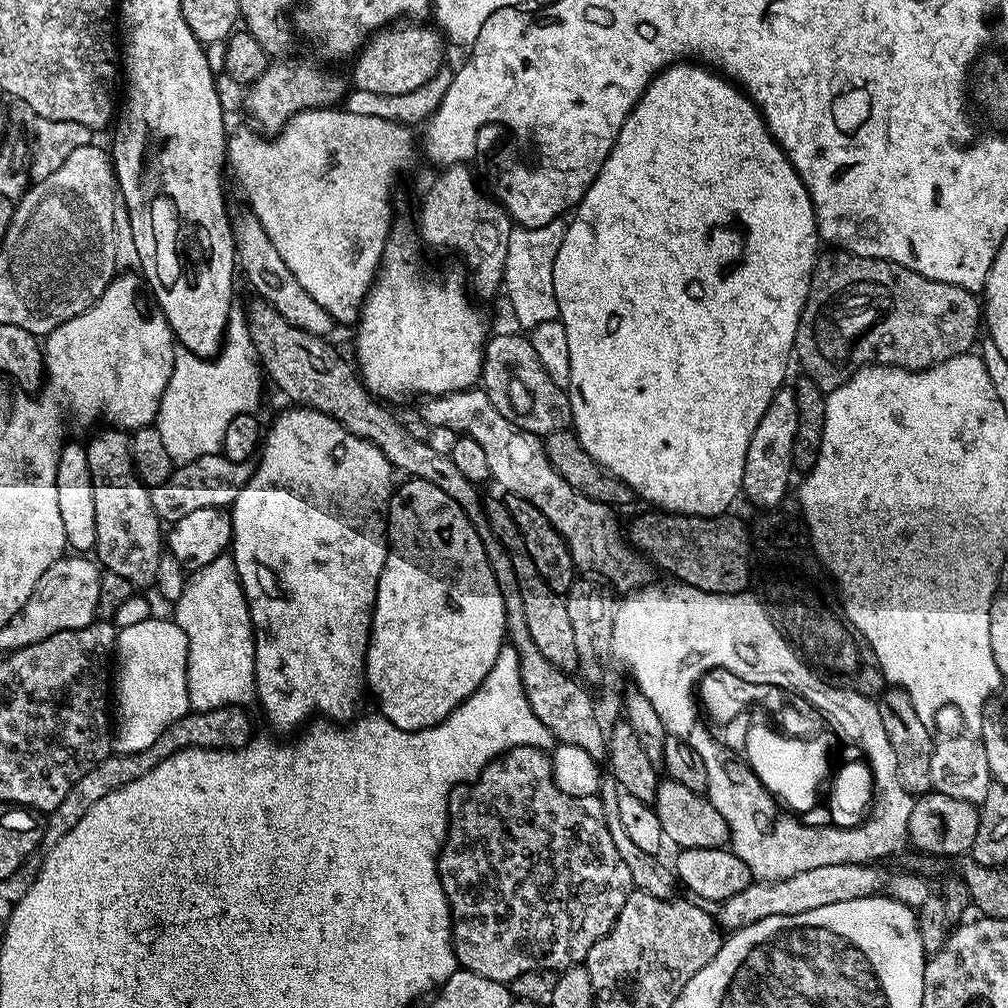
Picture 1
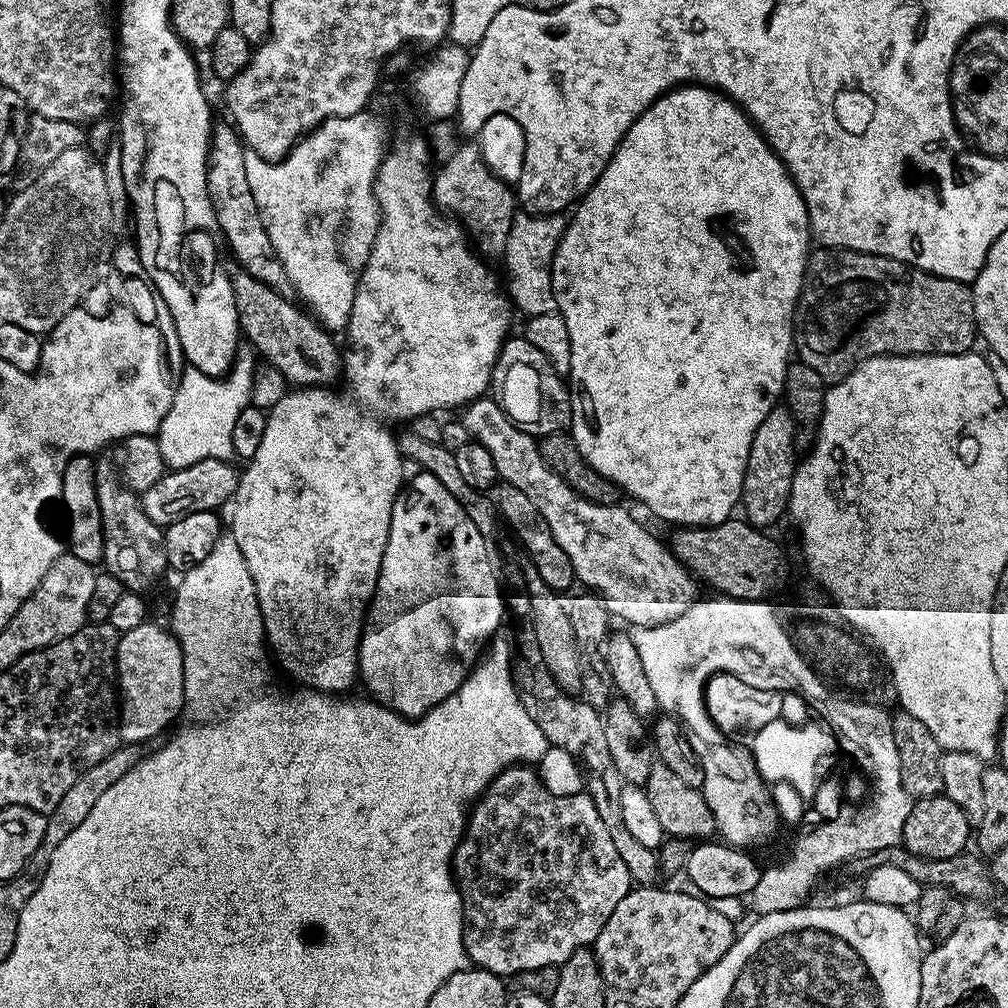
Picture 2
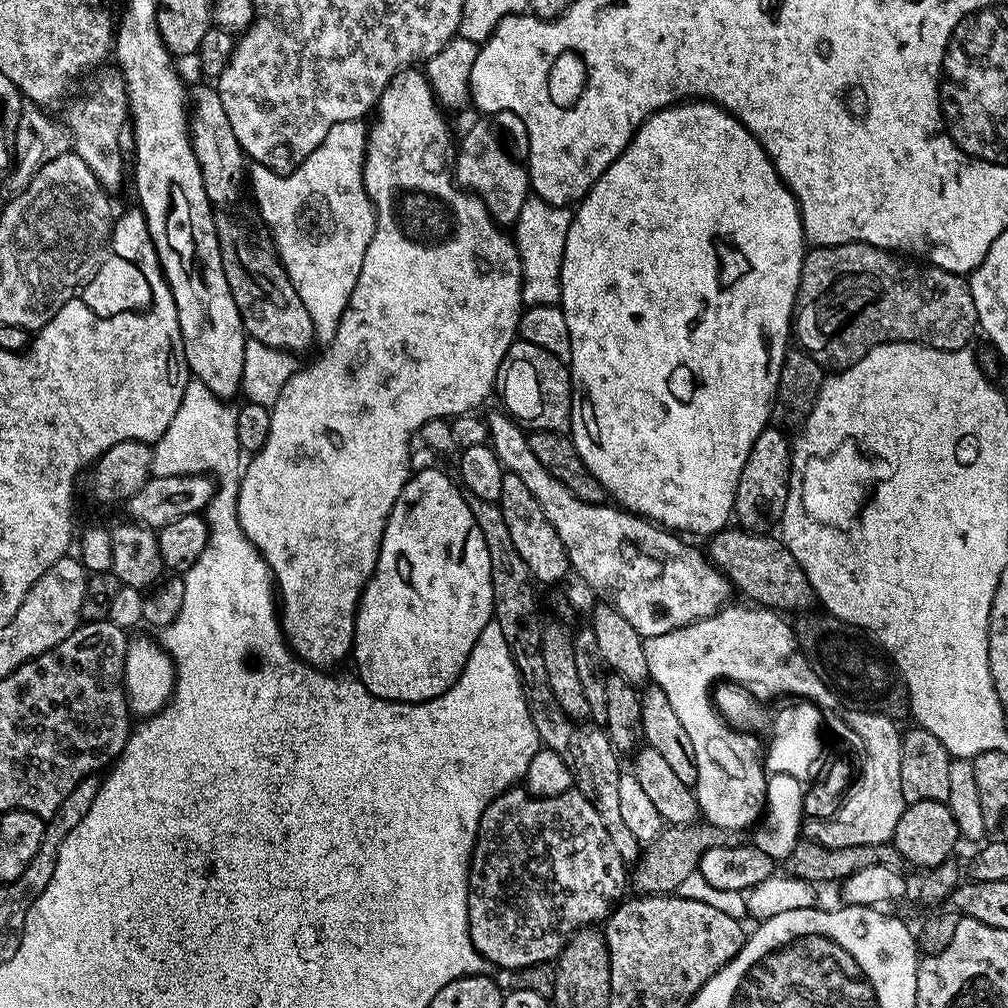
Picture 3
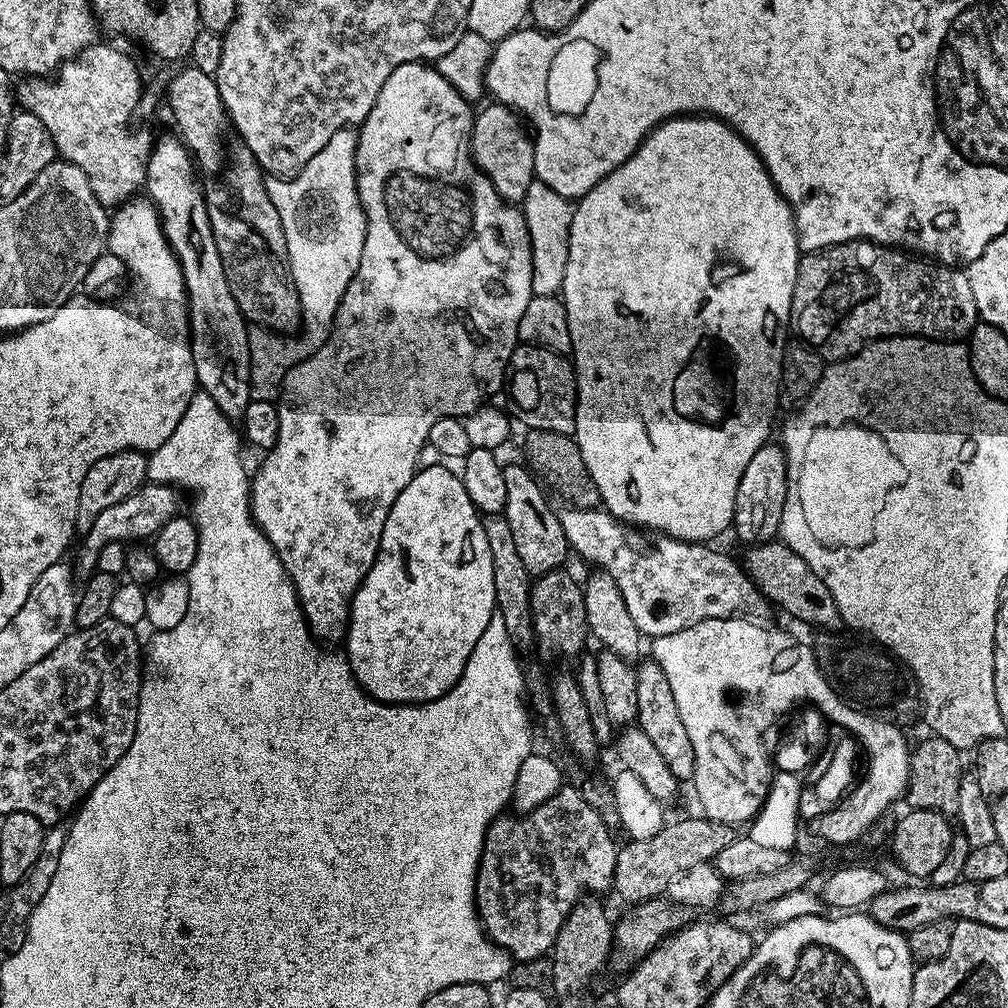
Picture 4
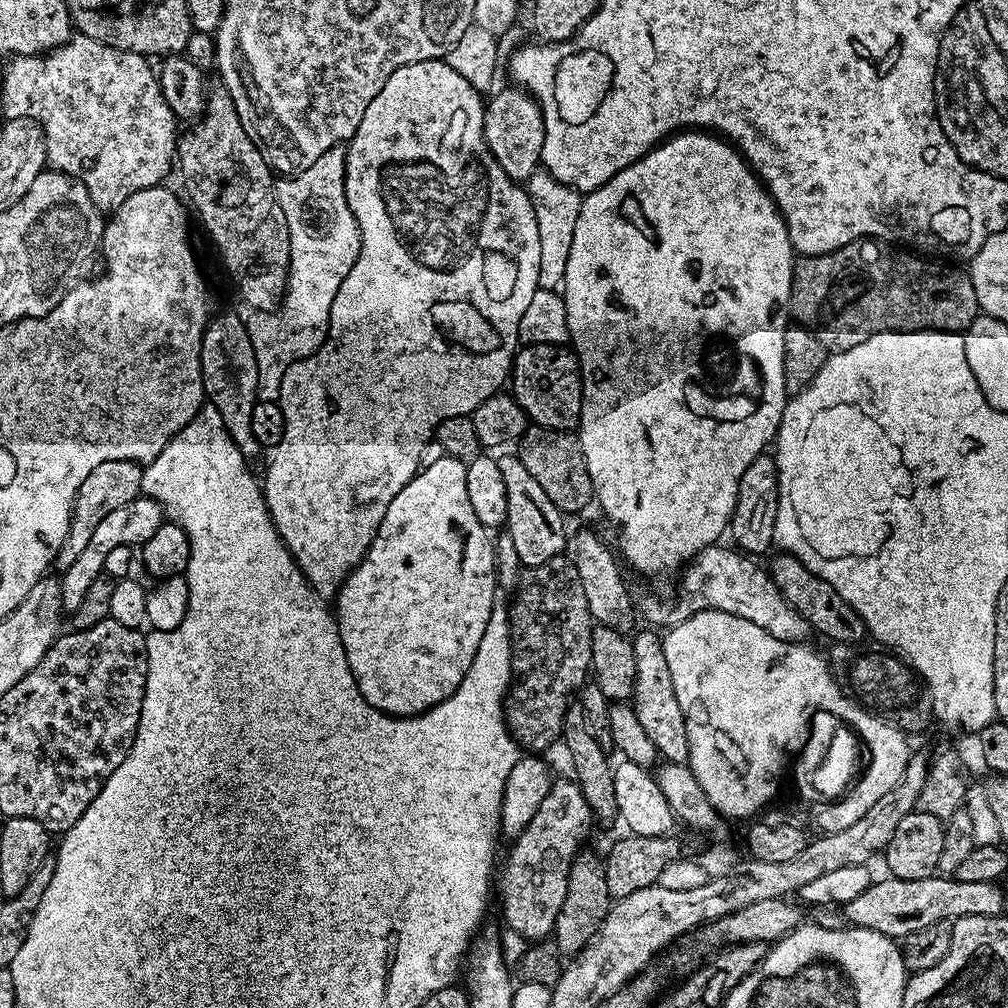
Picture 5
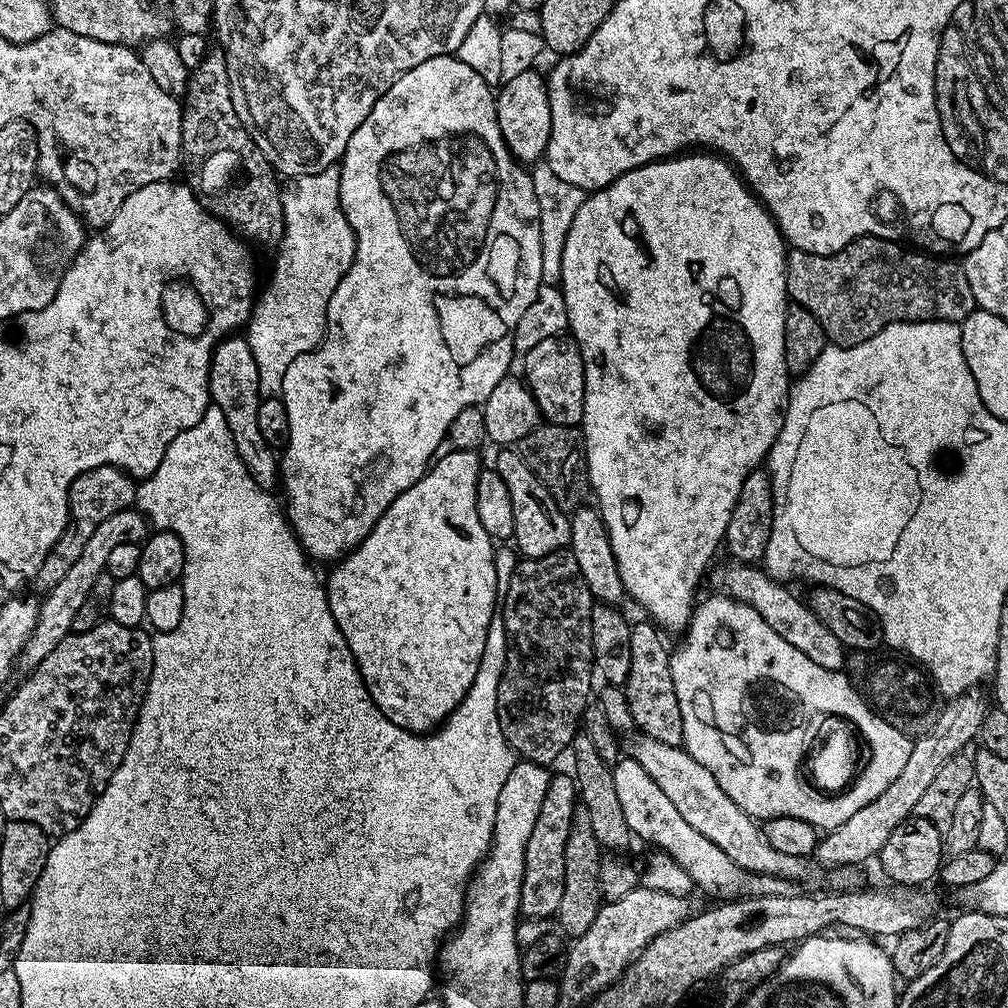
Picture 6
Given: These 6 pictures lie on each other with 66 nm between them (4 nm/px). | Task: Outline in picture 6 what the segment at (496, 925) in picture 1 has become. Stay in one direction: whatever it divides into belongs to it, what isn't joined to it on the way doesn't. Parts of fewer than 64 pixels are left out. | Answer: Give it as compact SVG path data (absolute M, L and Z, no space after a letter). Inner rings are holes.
M553 775L546 790L546 802L542 802L542 810L538 814L538 822L534 822L534 834L530 834L530 842L526 842L526 862L520 899L520 911L525 917L533 916L536 920L544 920L547 916L555 917L562 902L566 840L570 838L570 824L577 806L578 793L575 779L571 775Z

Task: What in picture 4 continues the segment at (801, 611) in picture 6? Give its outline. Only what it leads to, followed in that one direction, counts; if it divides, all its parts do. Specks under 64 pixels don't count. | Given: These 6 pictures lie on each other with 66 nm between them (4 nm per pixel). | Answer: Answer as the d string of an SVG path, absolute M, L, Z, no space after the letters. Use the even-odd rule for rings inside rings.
M564 506L558 515L569 549L618 582L622 602L626 602L626 610L630 610L641 637L678 634L678 630L703 620L727 620L745 614L760 618L764 611L769 611L768 601L745 572L743 563L712 548L716 546L641 530L600 508Z

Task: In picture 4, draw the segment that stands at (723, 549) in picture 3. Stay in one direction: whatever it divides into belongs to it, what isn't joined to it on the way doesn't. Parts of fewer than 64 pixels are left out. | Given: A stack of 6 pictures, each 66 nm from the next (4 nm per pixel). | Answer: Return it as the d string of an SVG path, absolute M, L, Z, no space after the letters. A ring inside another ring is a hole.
M769 542L767 544L753 544L742 556L745 572L751 576L756 588L764 595L769 605L785 608L796 620L804 624L813 624L816 630L836 630L841 627L838 602L834 602L834 596L830 590L826 590L826 582L790 550L782 542Z

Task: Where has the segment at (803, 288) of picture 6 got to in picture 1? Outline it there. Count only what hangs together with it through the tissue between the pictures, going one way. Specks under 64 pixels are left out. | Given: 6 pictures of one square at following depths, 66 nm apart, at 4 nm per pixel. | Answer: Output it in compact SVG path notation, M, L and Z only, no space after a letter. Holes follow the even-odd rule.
M828 250L816 261L800 325L796 331L795 355L804 363L803 375L812 379L825 394L850 379L868 364L892 364L896 368L923 370L952 356L973 351L972 343L982 332L982 304L977 293L950 282L926 278L892 260L856 256L853 252Z

